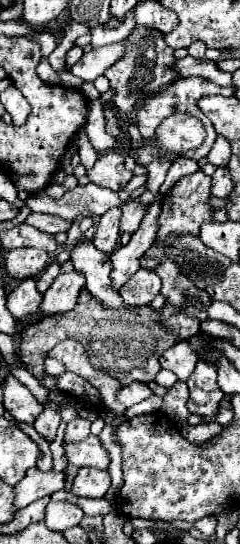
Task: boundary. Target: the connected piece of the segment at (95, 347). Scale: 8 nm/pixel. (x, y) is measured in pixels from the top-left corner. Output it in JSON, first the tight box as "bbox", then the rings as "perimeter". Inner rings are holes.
{"bbox":[18,289,176,385],"perimeter":[[[82,289],[72,311],[58,317],[46,317],[44,321],[34,323],[20,333],[18,357],[28,363],[28,369],[36,379],[44,379],[50,377],[44,371],[44,359],[48,351],[64,339],[74,339],[84,345],[88,359],[96,369],[106,371],[122,385],[128,385],[130,381],[150,383],[160,371],[160,355],[176,343],[172,335],[164,335],[158,319],[160,315],[150,309],[142,309],[142,315],[128,315],[128,311],[108,311],[100,307],[100,303],[96,303],[96,299],[92,299],[86,289]]]}

